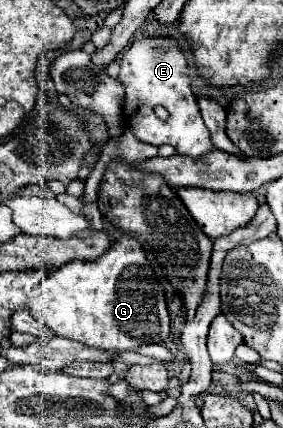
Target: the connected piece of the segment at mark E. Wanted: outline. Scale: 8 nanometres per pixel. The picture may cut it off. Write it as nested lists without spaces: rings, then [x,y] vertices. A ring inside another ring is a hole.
[[[174,36],[138,38],[124,48],[120,68],[122,70],[118,78],[126,84],[123,116],[126,118],[126,126],[140,142],[152,146],[170,144],[176,148],[178,154],[190,156],[194,160],[214,150],[212,136],[208,134],[208,128],[200,116],[200,108],[190,86],[190,66],[180,38]],[[158,104],[168,110],[170,114],[168,120],[160,120],[154,114],[152,106]]]

